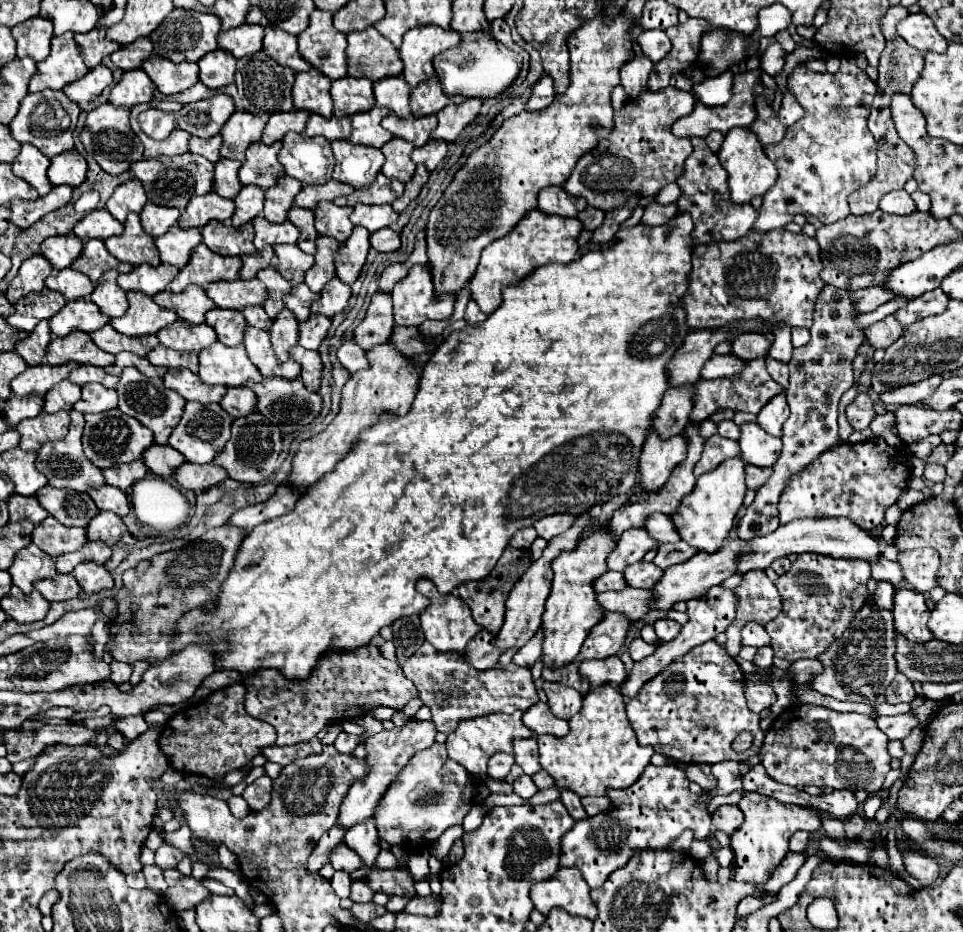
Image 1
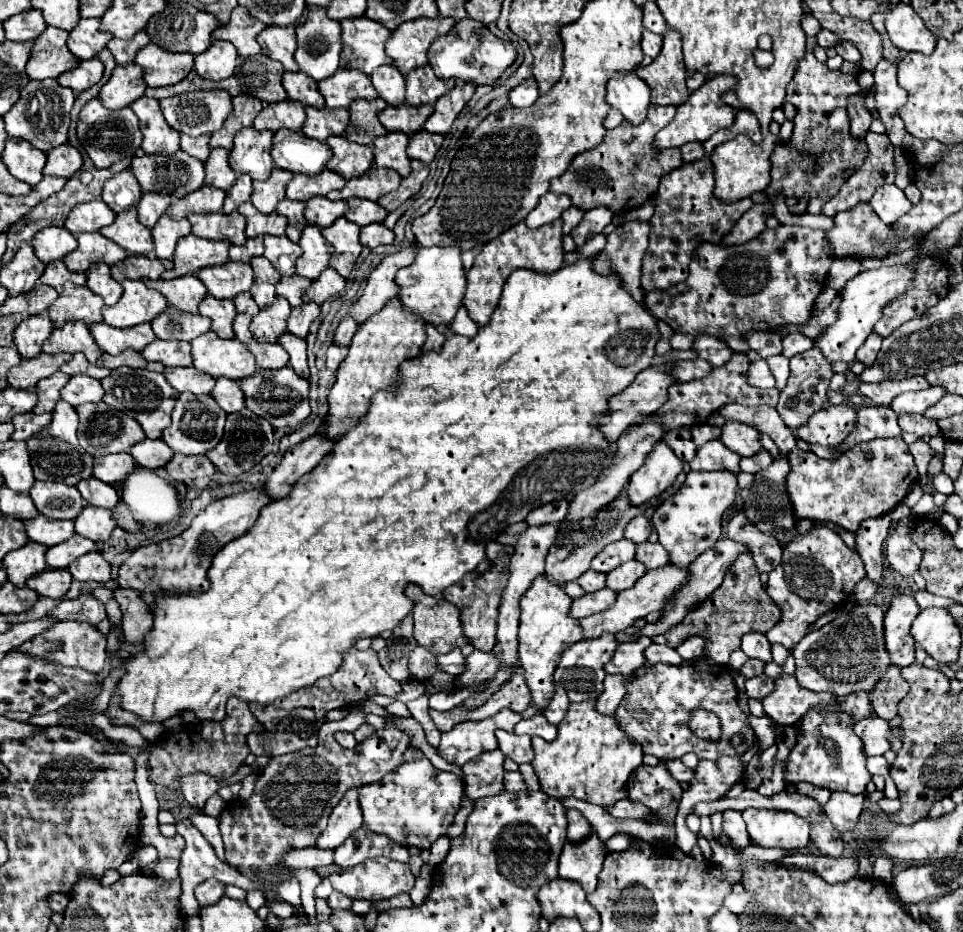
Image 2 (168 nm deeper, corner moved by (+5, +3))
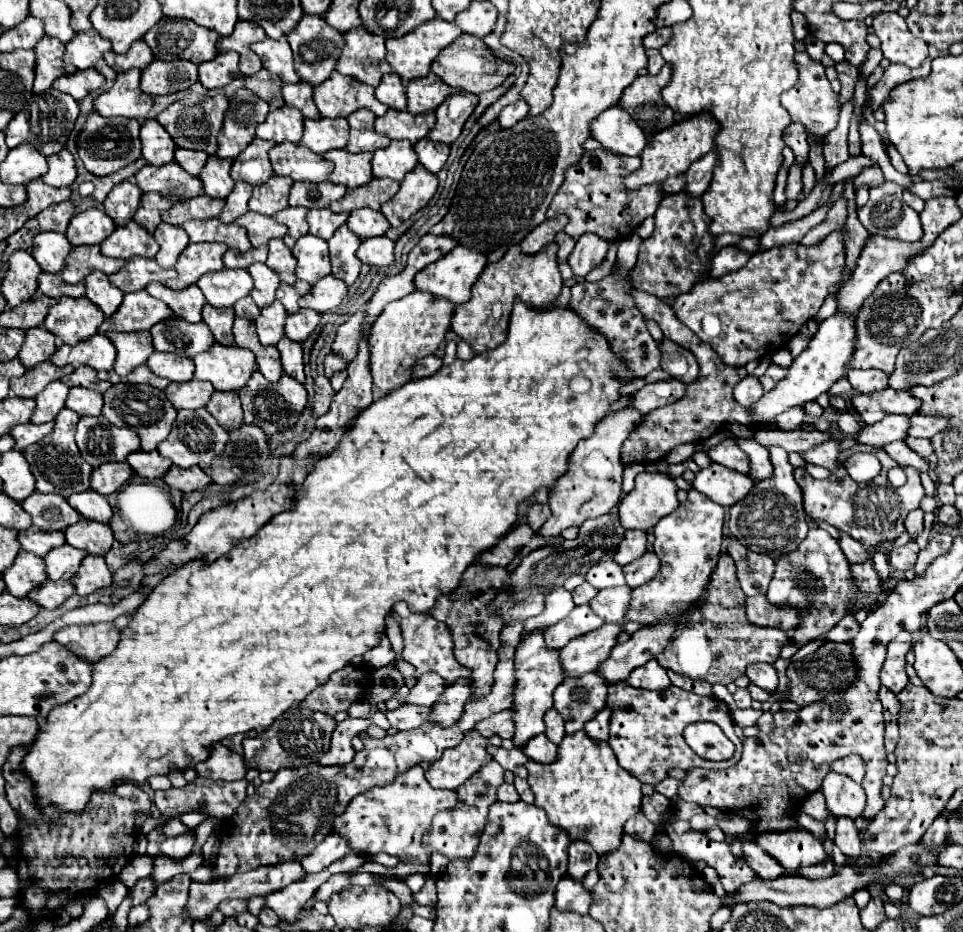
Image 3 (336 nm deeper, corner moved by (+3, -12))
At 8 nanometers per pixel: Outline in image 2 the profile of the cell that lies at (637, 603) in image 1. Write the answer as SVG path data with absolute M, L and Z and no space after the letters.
M599 589L595 593L585 593L579 599L573 599L571 603L571 611L569 615L573 619L581 619L593 613L601 613L603 609L607 609L607 605L611 605L611 601L615 601L615 593L611 593L611 589Z

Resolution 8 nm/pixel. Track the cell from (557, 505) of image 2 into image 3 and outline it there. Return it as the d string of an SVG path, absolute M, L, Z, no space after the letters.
M533 504L531 508L529 508L529 526L537 532L543 524L545 524L545 520L551 516L551 510L549 510L549 506L539 506L539 504Z

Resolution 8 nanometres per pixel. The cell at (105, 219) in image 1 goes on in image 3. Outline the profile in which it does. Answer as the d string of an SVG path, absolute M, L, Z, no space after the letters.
M91 208L73 216L65 236L69 242L99 242L101 244L113 232L113 228L115 228L113 220L103 210Z

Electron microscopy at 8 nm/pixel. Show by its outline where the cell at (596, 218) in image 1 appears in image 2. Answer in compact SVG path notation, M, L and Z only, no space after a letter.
M569 207L569 209L561 215L561 219L563 219L563 233L567 235L567 233L571 233L571 231L579 225L579 221L583 219L583 211L581 211L581 209L575 209L575 207Z

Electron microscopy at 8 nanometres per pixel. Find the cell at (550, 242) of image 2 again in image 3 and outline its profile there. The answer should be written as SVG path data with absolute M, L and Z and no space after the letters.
M551 242L547 244L545 248L541 248L541 252L535 252L535 254L523 254L519 246L511 246L505 256L499 260L499 262L493 262L493 264L487 264L485 270L481 272L481 276L477 278L477 282L473 284L473 296L469 302L461 304L455 308L455 314L453 314L453 320L451 320L451 330L455 334L459 334L475 352L485 352L485 350L491 350L495 348L497 344L501 344L507 336L507 324L509 324L509 314L511 314L511 306L513 306L513 300L517 296L521 296L521 300L533 308L545 308L547 304L551 304L559 292L563 288L563 278L559 274L559 264L557 264L557 244Z

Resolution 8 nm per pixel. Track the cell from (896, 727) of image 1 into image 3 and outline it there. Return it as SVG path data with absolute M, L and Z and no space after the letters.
M845 756L845 758L837 760L837 762L833 762L831 770L847 774L855 782L861 782L863 776L865 776L865 760L861 760L861 756Z

